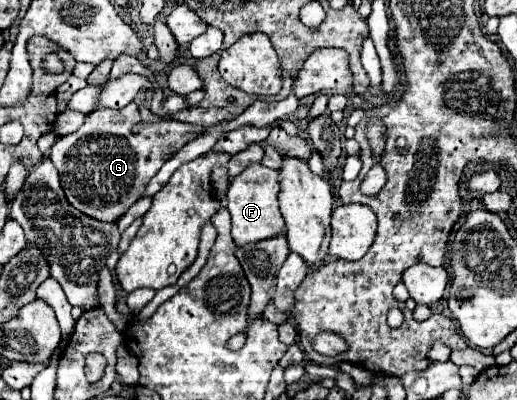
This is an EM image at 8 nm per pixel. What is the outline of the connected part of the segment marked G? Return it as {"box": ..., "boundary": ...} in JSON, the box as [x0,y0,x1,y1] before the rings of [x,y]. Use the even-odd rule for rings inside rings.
{"box":[49,102,205,222],"boundary":[[[131,102],[123,108],[99,108],[87,114],[77,132],[55,140],[49,158],[59,170],[61,186],[71,206],[91,218],[117,222],[143,196],[149,180],[159,172],[163,162],[201,132],[205,128],[177,120],[141,126],[139,108]]]}

